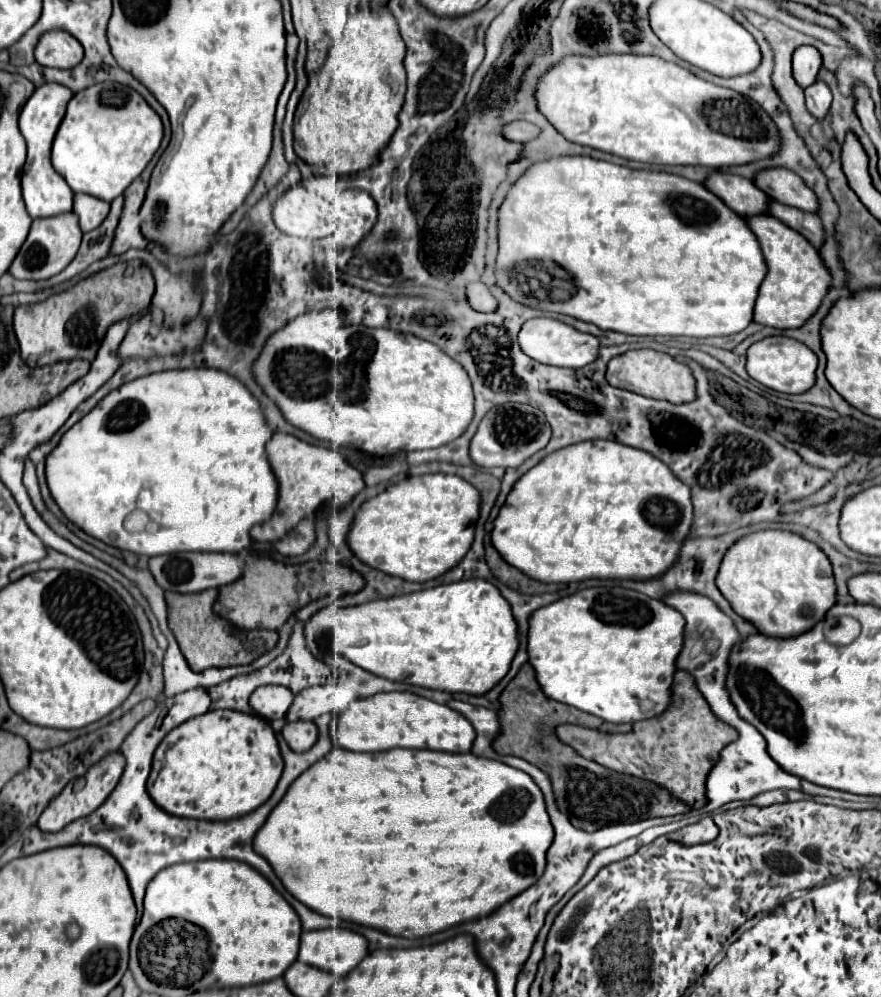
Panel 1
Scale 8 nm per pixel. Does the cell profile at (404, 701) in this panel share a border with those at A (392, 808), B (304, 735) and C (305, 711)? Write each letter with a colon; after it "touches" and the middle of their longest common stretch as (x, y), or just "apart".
A: touches (402, 747)
B: apart
C: touches (347, 706)

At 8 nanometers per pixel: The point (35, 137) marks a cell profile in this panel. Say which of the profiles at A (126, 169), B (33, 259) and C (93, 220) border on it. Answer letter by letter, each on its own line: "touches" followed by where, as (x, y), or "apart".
A: touches (51, 149)
B: touches (53, 214)
C: touches (73, 200)

